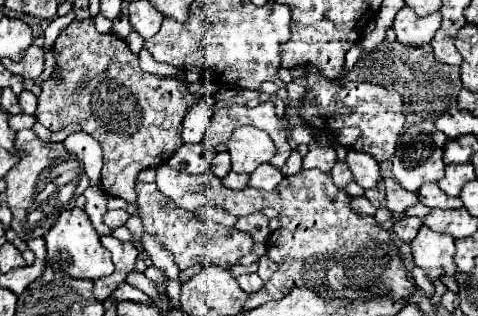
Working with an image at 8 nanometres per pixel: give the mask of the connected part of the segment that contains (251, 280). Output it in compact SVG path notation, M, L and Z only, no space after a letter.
M244 273L244 275L240 275L238 277L238 283L240 283L240 287L248 295L252 295L252 293L256 293L256 291L260 291L264 287L264 281L256 273Z

